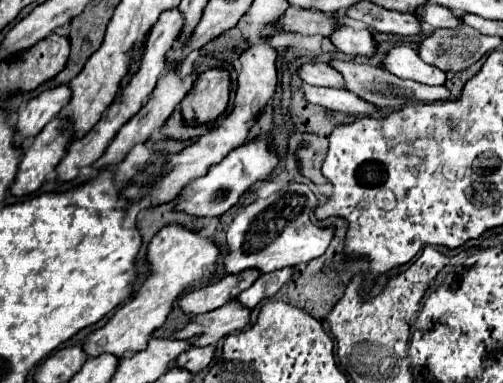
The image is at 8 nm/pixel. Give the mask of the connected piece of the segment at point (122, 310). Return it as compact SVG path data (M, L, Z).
M180 226L162 228L148 244L146 280L136 290L134 298L124 302L102 328L94 330L88 338L82 340L82 348L86 352L86 356L96 358L100 354L112 354L120 360L126 352L144 350L148 336L164 324L164 320L166 320L168 312L172 310L172 304L178 300L178 296L194 286L202 286L212 280L214 264L216 264L218 256L220 256L218 246L210 238L202 238L200 234L188 232Z

